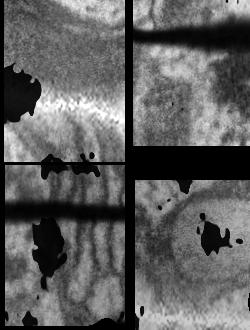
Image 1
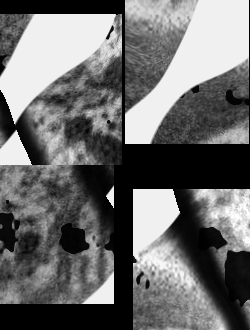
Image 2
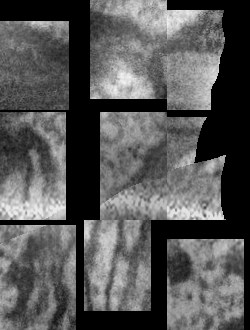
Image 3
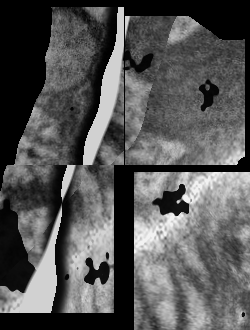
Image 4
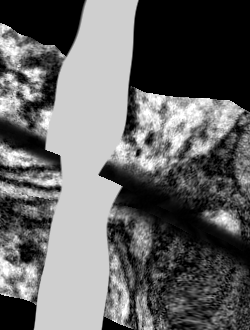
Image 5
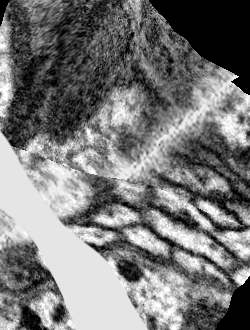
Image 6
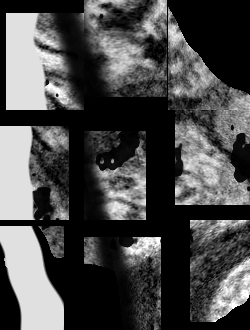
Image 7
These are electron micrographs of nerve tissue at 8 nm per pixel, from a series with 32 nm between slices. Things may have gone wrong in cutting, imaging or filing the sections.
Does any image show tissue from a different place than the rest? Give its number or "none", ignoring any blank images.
none

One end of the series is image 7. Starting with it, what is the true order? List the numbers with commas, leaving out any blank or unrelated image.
7, 6, 3, 4, 5, 1, 2

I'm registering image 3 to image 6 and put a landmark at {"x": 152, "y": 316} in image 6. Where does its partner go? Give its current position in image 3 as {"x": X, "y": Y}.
{"x": 199, "y": 314}

